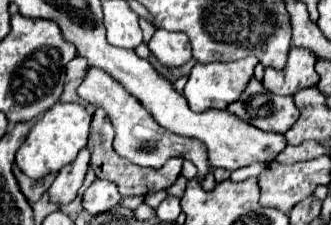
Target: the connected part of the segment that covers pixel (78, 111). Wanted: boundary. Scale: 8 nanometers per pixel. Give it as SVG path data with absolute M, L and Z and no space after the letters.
M56 103L48 109L30 129L26 141L16 151L16 165L30 179L42 179L48 173L58 173L64 165L72 163L78 151L86 145L92 115L78 103Z

